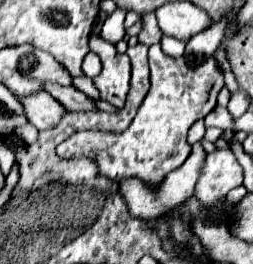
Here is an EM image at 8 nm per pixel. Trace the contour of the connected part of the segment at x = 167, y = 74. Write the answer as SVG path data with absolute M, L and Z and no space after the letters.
M160 45L150 47L150 91L142 101L136 117L124 133L84 131L68 137L58 145L60 159L86 157L96 161L98 173L110 181L138 177L150 187L158 187L166 175L178 169L190 155L186 133L190 125L204 119L216 107L216 95L224 87L222 71L214 57L198 65L188 65L184 57L172 59L162 53Z

